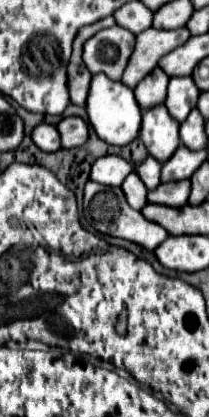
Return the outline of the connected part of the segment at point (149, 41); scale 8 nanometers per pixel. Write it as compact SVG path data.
M148 28L140 32L136 36L136 48L124 70L122 82L130 88L136 88L138 82L158 66L158 60L164 54L182 46L188 38L190 38L190 32L186 28L176 28L176 30Z

